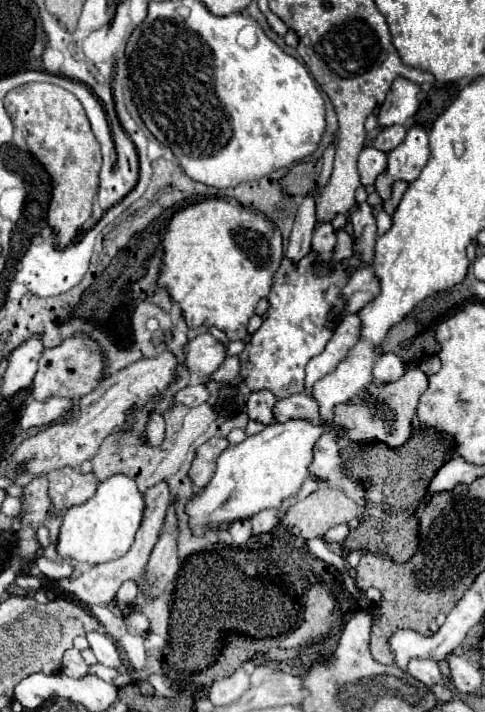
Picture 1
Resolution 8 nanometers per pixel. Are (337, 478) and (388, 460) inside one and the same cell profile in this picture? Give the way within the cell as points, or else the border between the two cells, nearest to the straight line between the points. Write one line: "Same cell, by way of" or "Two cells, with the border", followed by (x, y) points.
Two cells, with the border (340, 441), (339, 454), (345, 474), (350, 479), (359, 481), (360, 485), (365, 489), (365, 507), (361, 510)

